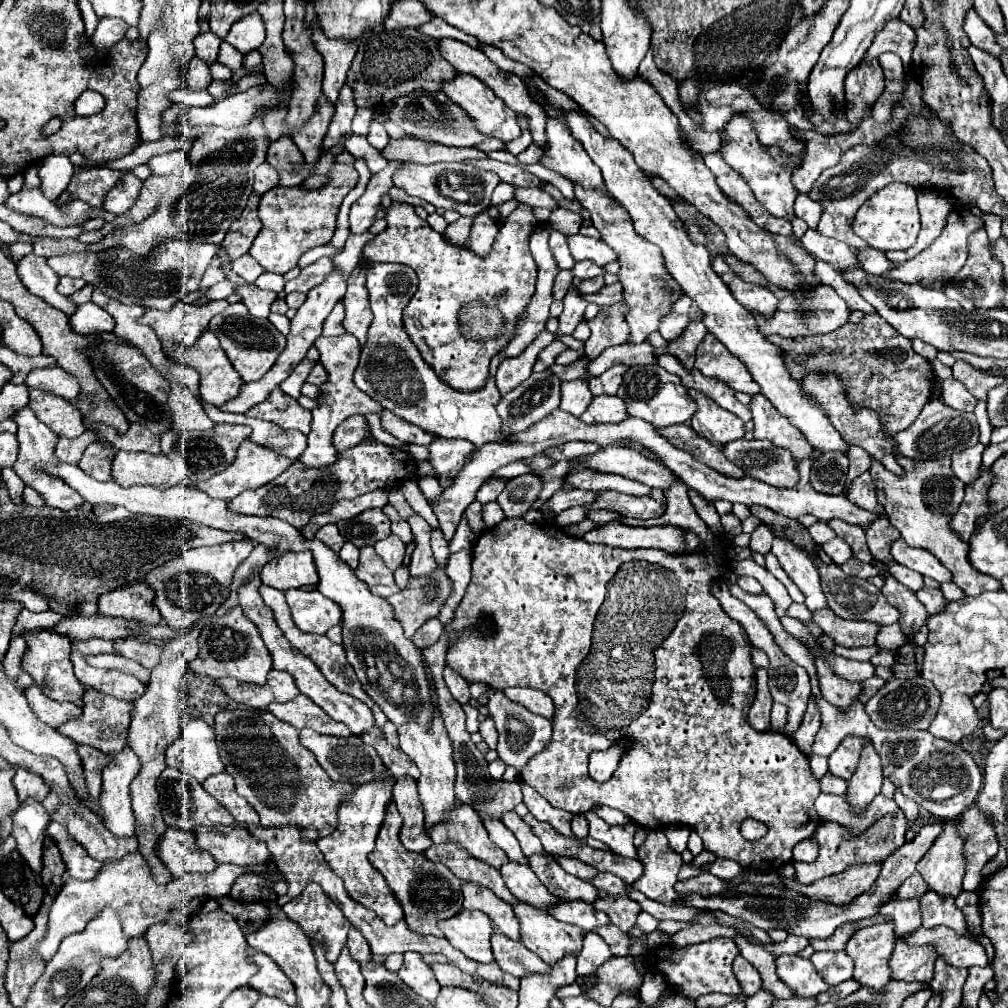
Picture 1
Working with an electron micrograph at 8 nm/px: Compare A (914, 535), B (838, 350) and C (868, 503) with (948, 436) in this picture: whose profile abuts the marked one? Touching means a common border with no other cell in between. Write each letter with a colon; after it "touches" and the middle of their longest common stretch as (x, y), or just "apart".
A: touches (923, 459)
B: touches (914, 420)
C: apart

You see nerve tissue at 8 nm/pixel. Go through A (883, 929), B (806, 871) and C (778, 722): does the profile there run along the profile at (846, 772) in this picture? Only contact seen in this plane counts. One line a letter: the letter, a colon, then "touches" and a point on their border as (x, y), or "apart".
A: apart
B: apart
C: apart

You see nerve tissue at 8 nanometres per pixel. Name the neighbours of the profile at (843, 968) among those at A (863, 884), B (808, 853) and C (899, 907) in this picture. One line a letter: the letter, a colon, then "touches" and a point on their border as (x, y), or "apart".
A: apart
B: apart
C: apart

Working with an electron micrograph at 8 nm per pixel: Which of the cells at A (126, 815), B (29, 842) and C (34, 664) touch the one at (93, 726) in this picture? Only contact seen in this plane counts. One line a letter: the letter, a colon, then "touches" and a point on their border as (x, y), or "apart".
A: touches (118, 751)
B: apart
C: touches (83, 699)

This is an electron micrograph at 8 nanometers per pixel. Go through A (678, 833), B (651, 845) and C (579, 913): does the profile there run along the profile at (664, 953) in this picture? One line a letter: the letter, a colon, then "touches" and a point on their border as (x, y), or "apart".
A: apart
B: apart
C: apart

